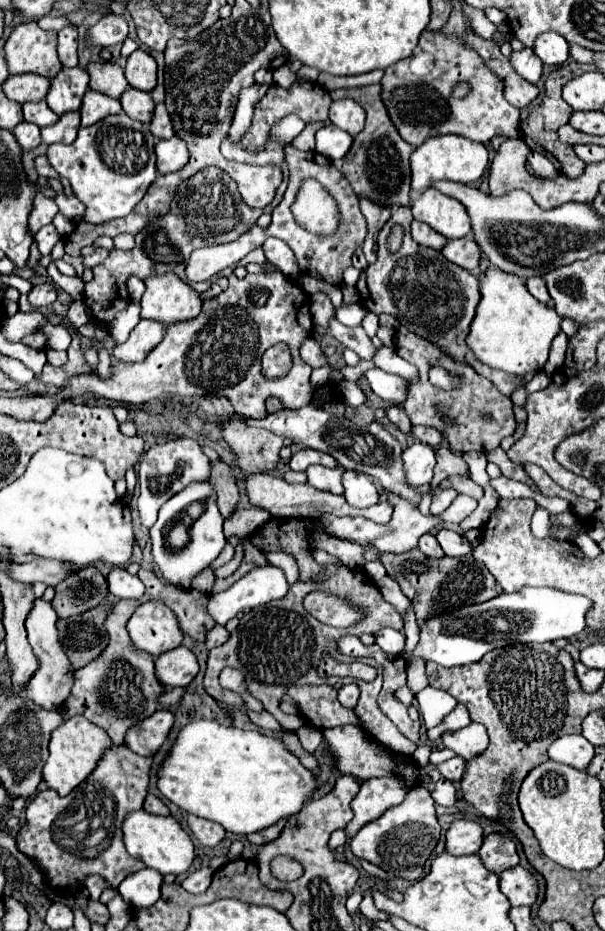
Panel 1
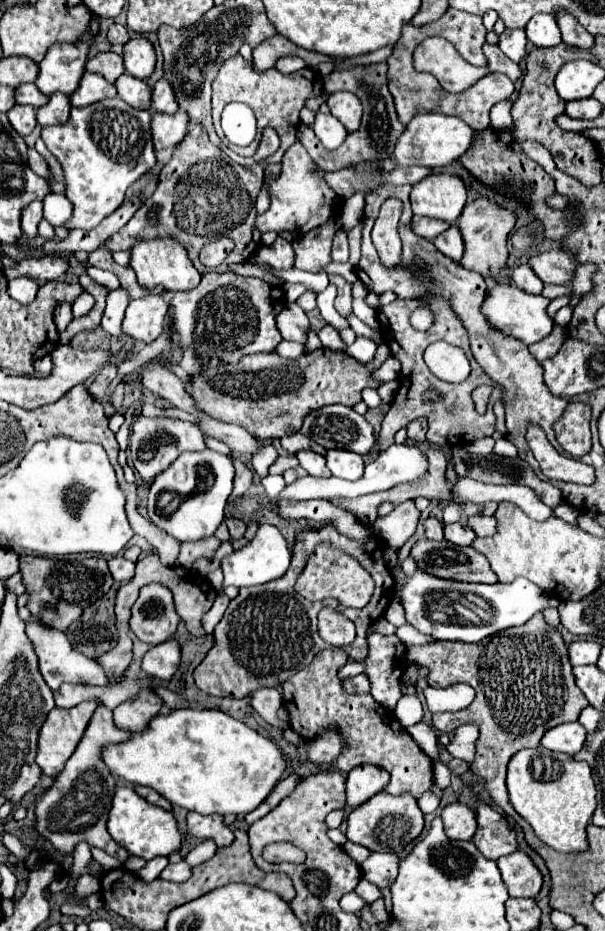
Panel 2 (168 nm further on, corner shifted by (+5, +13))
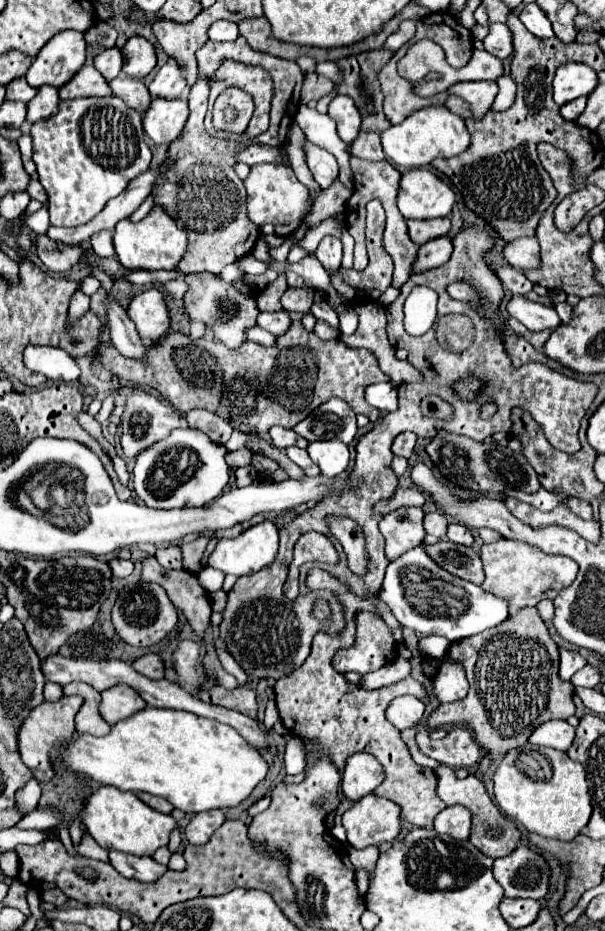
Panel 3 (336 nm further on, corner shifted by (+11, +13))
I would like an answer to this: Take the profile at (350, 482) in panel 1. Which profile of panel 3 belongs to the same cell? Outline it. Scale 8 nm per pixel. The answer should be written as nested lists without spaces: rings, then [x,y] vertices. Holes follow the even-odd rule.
[[[332,440],[312,442],[308,446],[308,454],[312,462],[318,464],[320,472],[326,476],[340,476],[342,472],[346,472],[350,462],[348,446],[342,442],[332,442]]]

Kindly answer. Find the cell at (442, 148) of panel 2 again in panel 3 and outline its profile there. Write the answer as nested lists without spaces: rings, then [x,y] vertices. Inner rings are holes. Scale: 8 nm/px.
[[[428,106],[424,110],[414,112],[402,124],[390,126],[382,132],[382,148],[386,158],[394,166],[402,168],[422,168],[428,166],[436,158],[452,158],[462,154],[470,146],[470,134],[460,116],[452,114],[448,108]]]

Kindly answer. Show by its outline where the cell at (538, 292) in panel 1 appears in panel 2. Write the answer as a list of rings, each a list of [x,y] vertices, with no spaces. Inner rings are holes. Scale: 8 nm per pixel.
[[[528,264],[516,266],[516,268],[512,270],[512,280],[514,280],[514,284],[516,284],[518,288],[526,290],[528,294],[540,294],[542,288],[544,288],[542,280],[534,274],[534,270],[532,270]]]

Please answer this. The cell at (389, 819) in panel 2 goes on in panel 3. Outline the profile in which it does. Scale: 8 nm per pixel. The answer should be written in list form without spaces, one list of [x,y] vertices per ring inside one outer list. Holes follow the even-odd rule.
[[[368,794],[344,812],[342,824],[346,828],[350,846],[366,848],[392,842],[402,830],[400,816],[402,808],[396,802]]]

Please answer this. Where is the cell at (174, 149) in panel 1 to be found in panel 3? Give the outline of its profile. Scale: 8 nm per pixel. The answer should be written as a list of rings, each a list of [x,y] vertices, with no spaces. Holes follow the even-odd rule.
[[[154,98],[144,116],[144,132],[154,144],[170,144],[180,136],[186,120],[188,104],[184,100]]]

